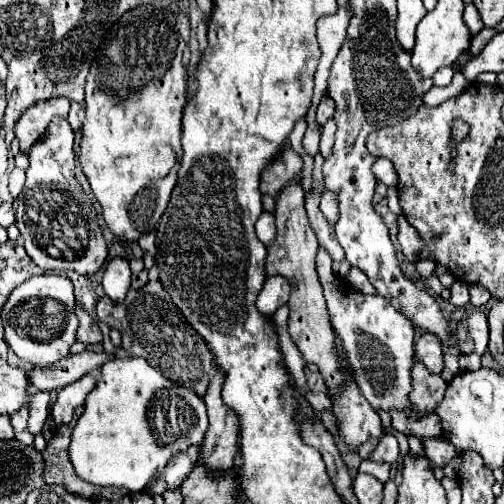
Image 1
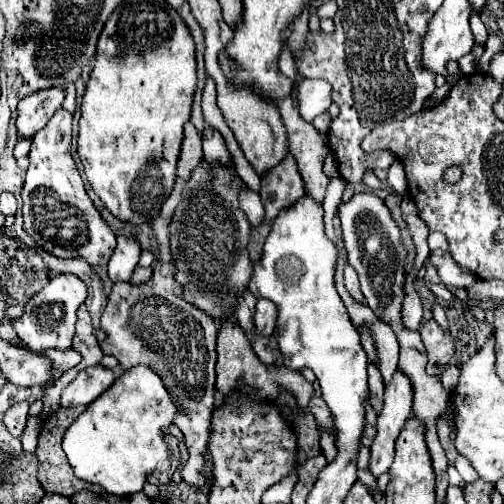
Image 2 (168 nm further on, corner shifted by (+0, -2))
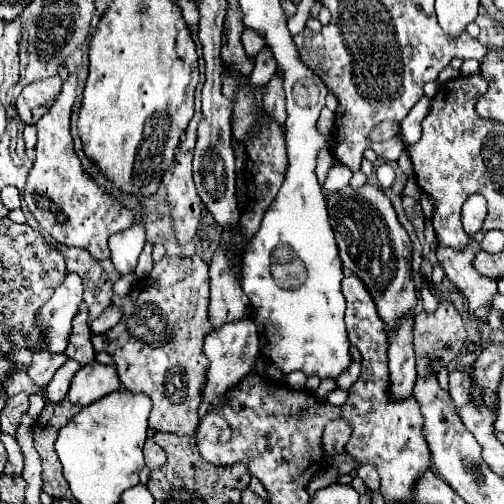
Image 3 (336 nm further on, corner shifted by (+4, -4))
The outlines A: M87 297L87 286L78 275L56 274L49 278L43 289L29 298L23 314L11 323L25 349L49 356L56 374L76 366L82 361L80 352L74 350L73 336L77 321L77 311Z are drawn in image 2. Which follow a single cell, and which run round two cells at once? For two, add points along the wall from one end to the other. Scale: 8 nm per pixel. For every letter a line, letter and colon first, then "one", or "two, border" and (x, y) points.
A: two, border (71, 349), (51, 348), (43, 353)

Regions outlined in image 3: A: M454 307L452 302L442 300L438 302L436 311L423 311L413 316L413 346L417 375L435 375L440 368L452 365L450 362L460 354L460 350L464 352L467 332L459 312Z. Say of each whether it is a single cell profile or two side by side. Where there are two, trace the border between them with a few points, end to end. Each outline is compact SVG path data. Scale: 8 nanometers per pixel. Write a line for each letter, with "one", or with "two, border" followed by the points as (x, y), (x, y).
A: one

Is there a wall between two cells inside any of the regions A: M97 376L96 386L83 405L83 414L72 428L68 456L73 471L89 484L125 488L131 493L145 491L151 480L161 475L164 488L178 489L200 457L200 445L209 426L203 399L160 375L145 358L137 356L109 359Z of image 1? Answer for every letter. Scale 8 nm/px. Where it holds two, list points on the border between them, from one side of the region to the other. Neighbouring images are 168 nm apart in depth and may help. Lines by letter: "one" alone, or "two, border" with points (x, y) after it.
A: two, border (199, 446), (193, 443), (183, 452), (176, 454), (166, 464), (161, 474)

